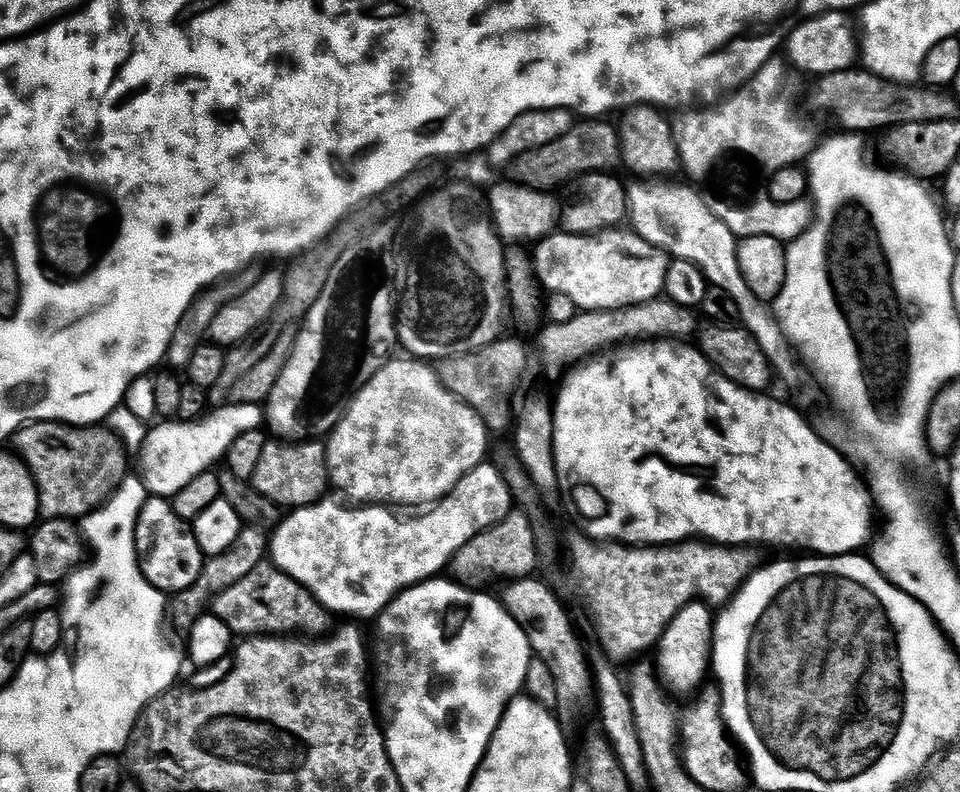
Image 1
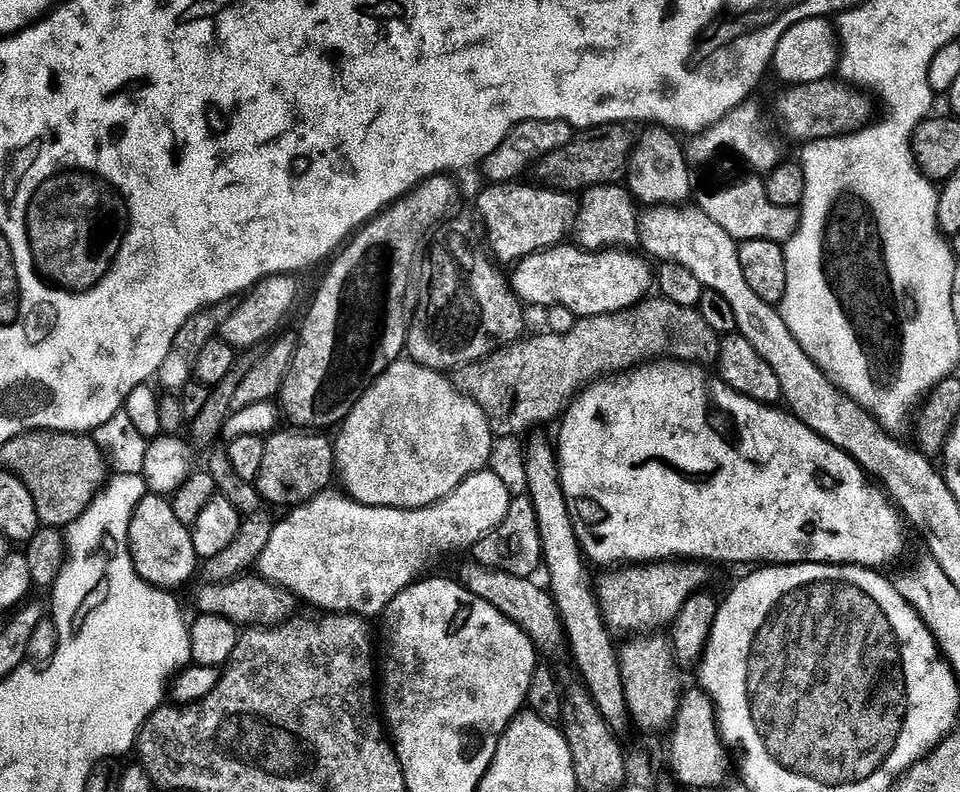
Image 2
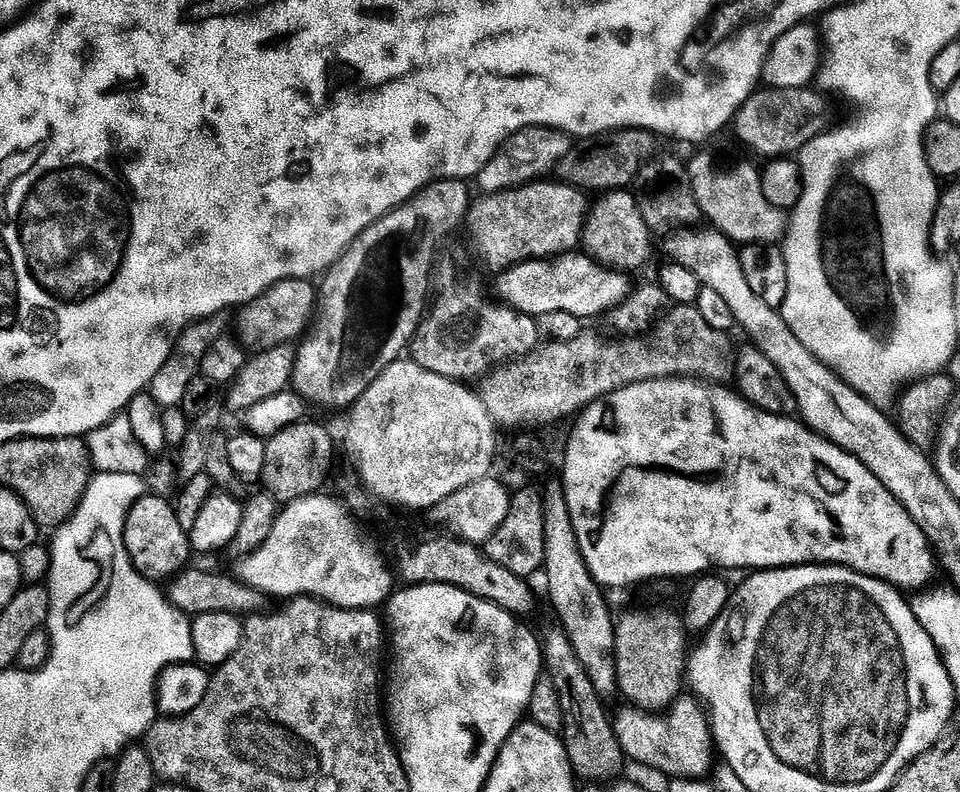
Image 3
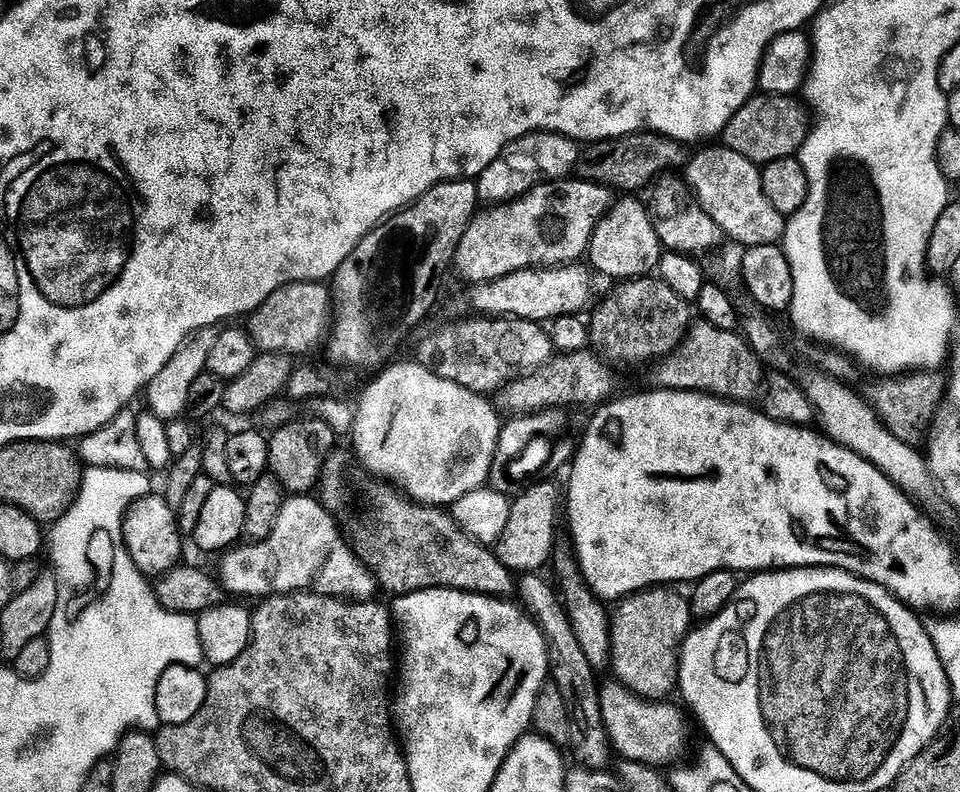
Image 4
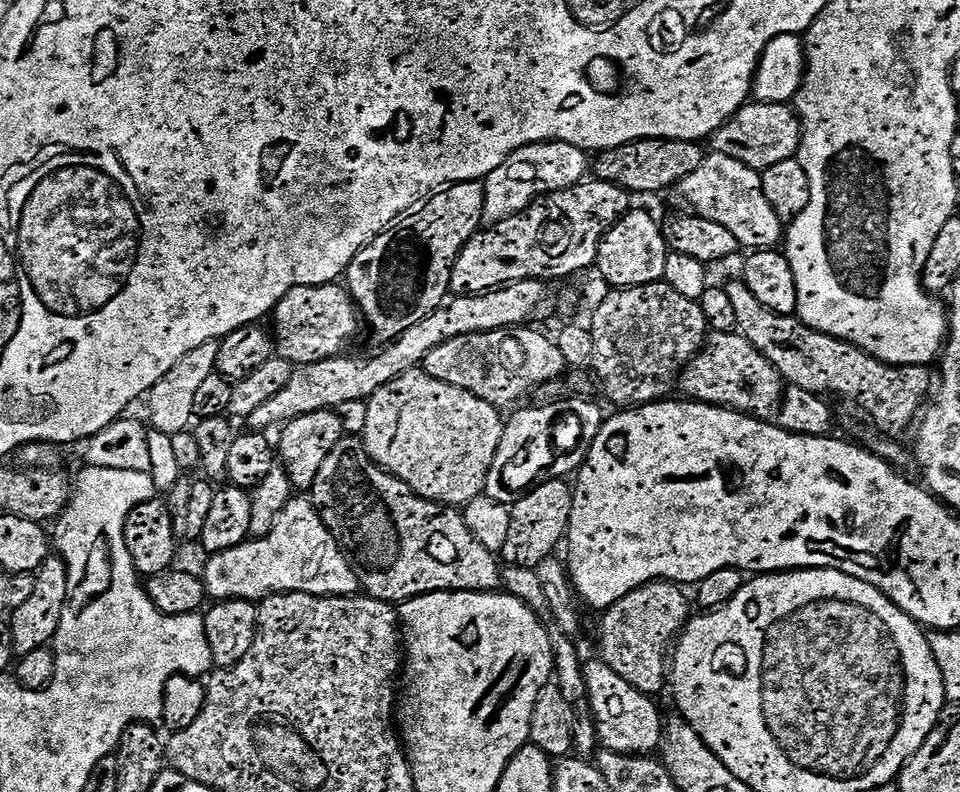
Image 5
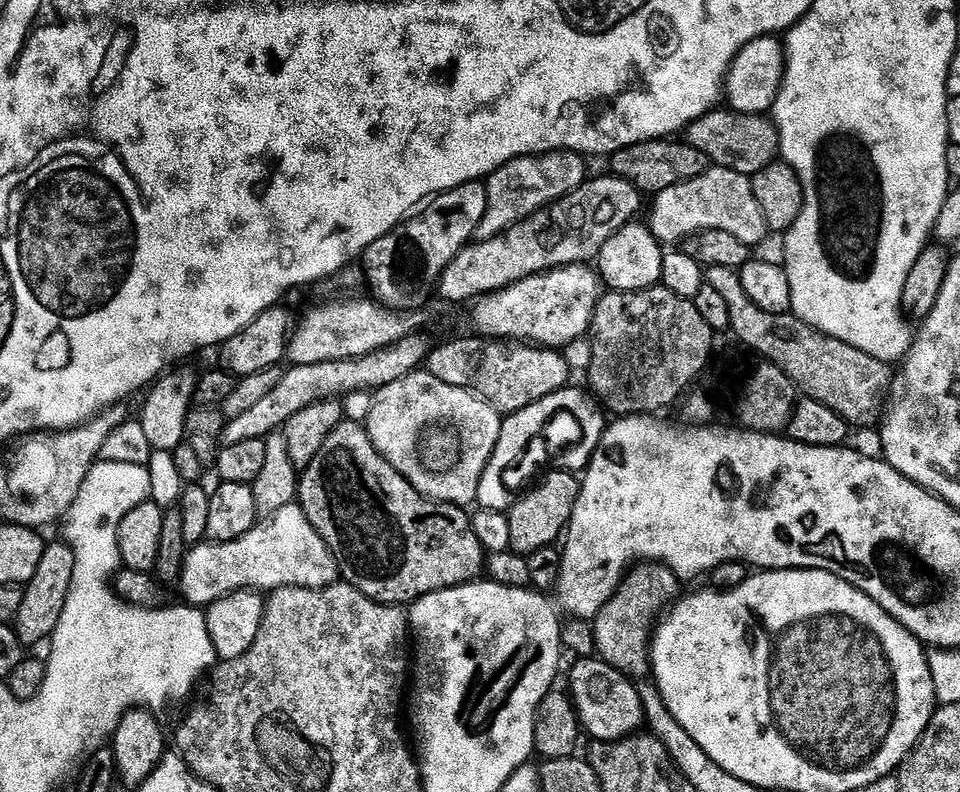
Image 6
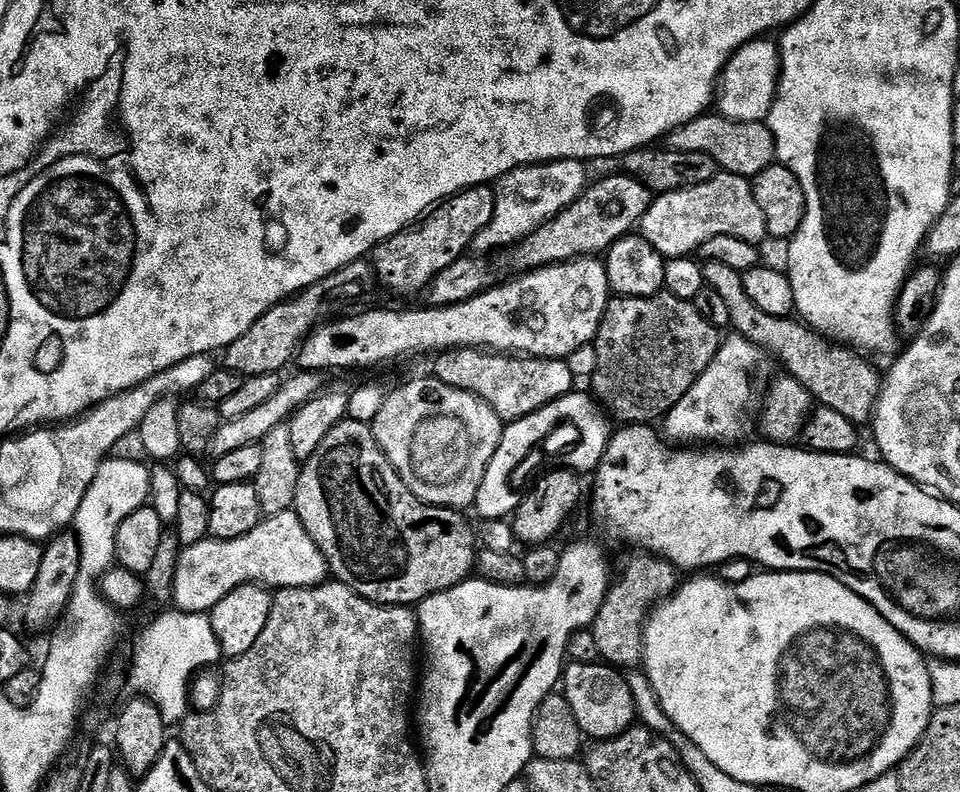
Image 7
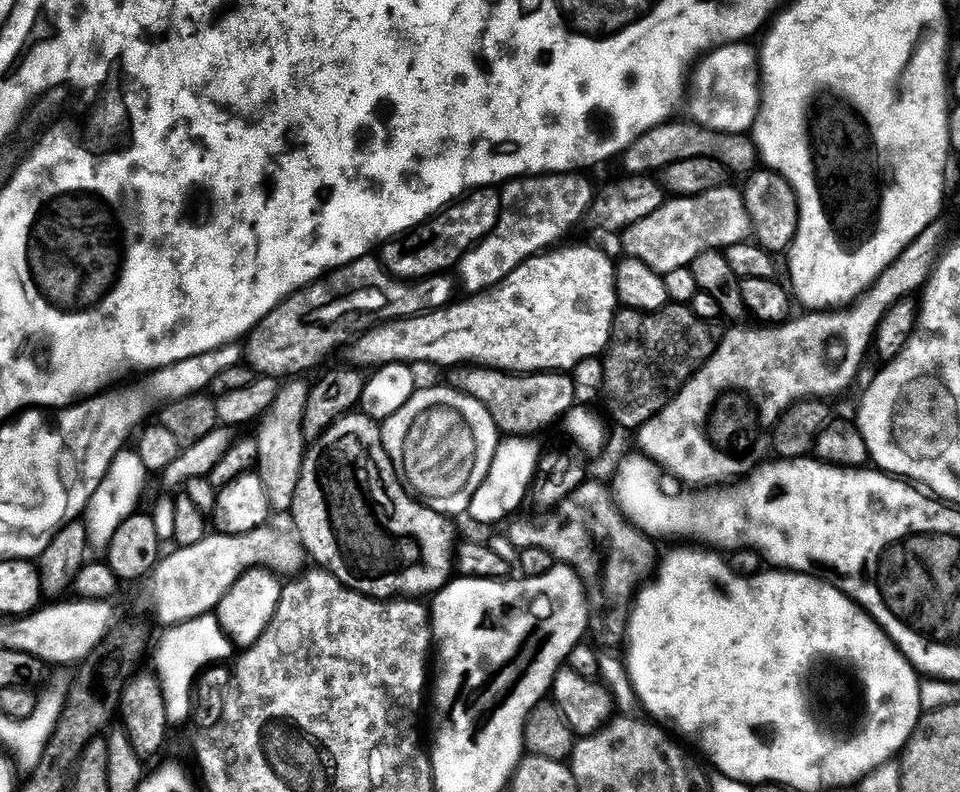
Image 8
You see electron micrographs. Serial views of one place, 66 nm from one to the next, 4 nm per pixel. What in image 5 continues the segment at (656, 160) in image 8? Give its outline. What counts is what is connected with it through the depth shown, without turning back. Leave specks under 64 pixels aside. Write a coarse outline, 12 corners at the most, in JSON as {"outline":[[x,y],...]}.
{"outline":[[748,102],[710,148],[763,170],[797,155],[788,104]]}

